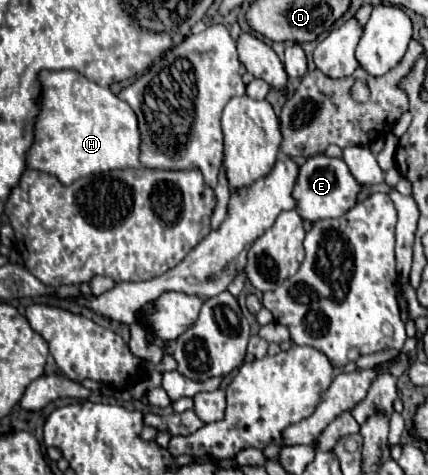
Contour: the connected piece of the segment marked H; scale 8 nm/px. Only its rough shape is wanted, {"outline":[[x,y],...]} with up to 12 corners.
{"outline":[[42,72],[28,168],[62,184],[140,168],[128,102]]}

